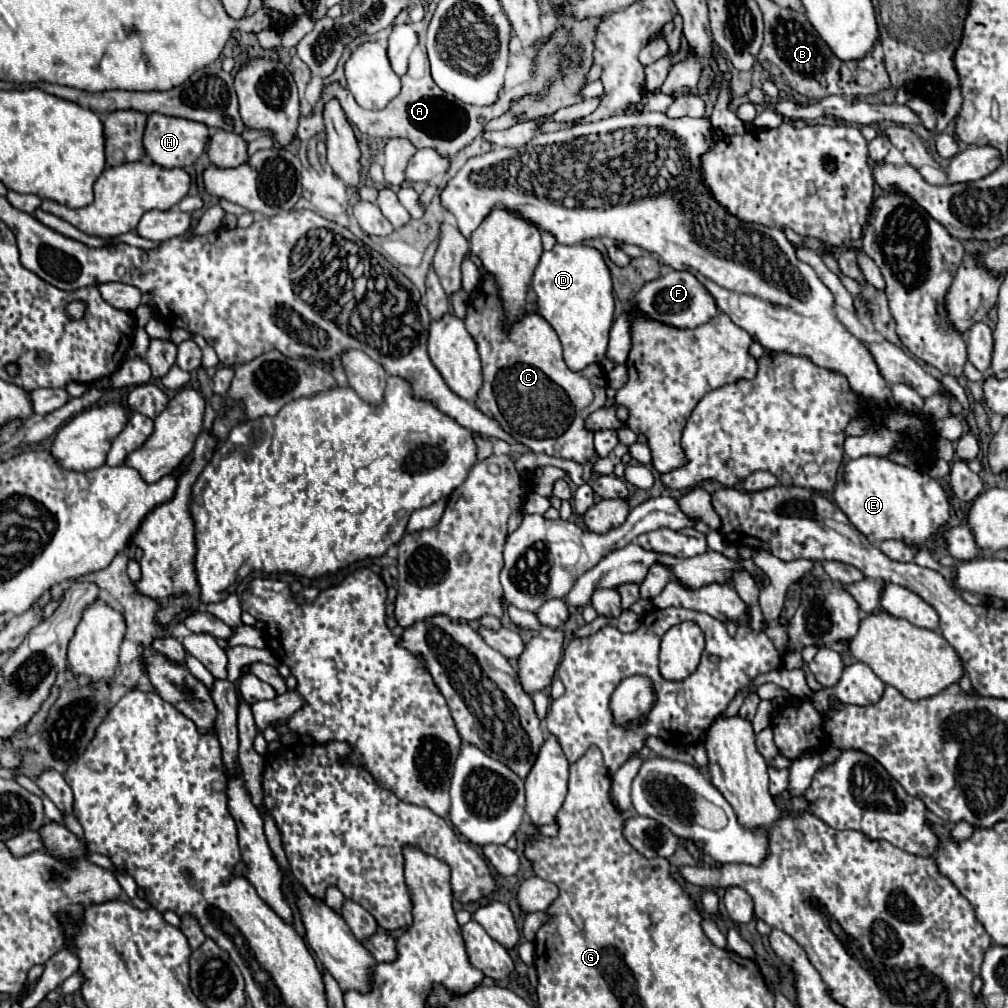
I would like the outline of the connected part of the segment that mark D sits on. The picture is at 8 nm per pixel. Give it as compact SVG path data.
M556 244L550 252L542 254L540 264L532 276L532 290L536 294L538 314L554 328L554 332L560 338L566 366L572 372L580 372L590 364L598 364L606 356L610 328L612 328L612 320L614 320L612 278L610 278L610 270L608 270L602 254L596 248L584 246L584 244L576 244L576 246Z

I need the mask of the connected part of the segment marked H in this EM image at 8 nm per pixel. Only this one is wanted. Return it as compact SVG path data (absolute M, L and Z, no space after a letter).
M150 114L144 130L144 150L152 164L170 170L170 168L188 168L192 166L206 148L208 126L200 122L186 122L184 118L166 118L162 114Z

